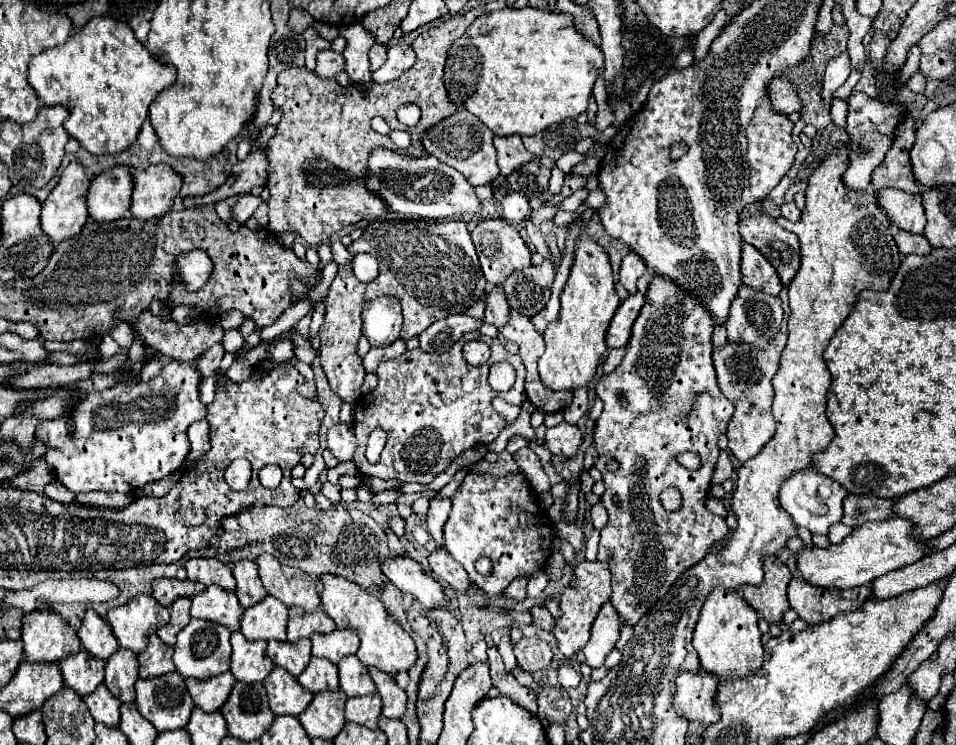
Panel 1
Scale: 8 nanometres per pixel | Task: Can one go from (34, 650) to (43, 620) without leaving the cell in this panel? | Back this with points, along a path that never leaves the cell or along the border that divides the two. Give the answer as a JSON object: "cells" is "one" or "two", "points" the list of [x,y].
{"cells":"one","points":[[42,636]]}

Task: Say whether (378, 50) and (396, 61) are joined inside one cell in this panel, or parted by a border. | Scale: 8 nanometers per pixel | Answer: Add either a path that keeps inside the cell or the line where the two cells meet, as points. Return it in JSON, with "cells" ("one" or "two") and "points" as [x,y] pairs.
{"cells":"two","points":[[372,72],[377,71],[379,67],[382,67],[385,64],[385,61],[387,60],[388,49]]}

